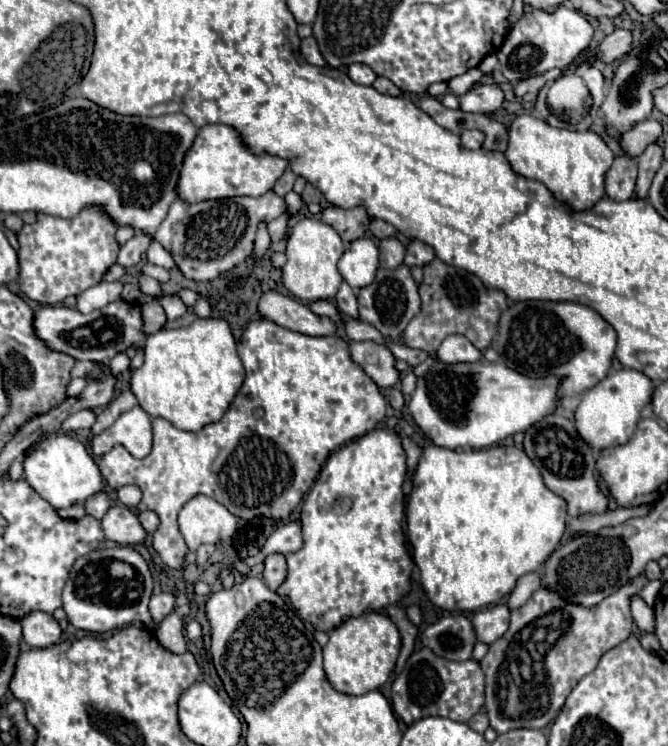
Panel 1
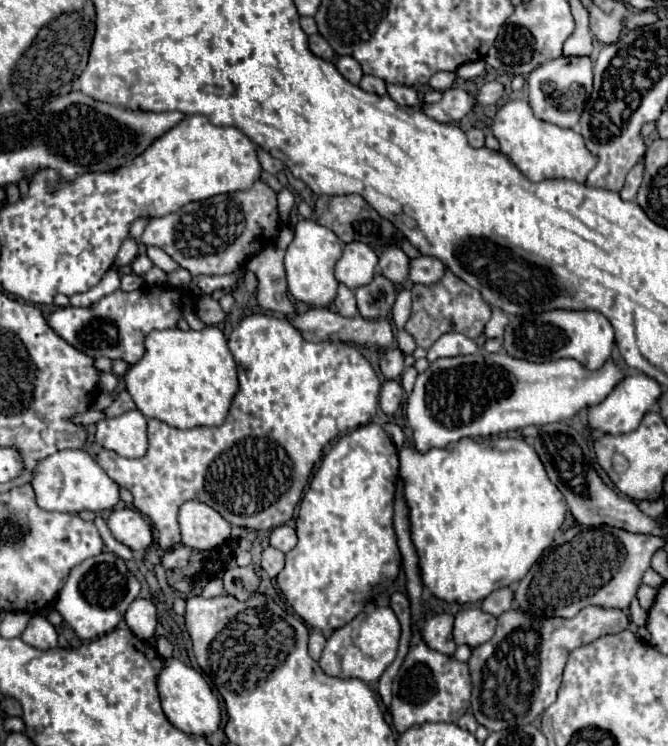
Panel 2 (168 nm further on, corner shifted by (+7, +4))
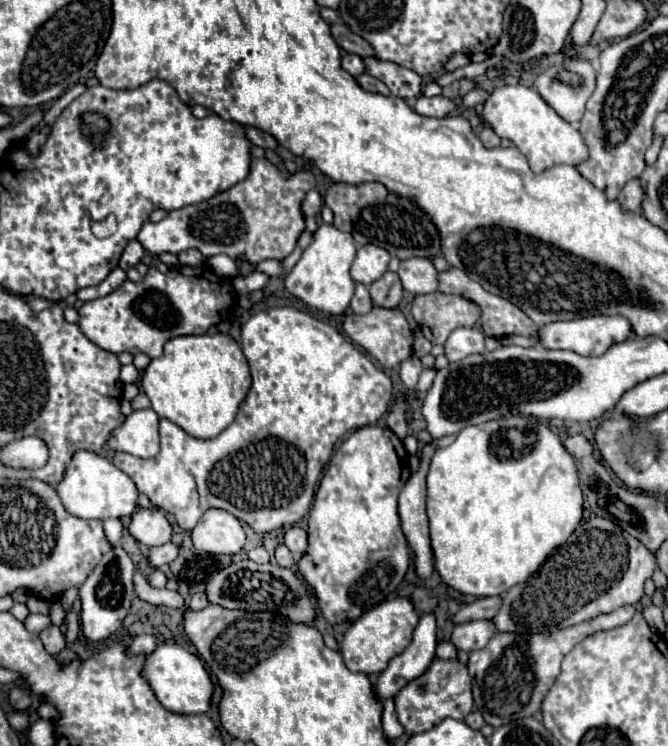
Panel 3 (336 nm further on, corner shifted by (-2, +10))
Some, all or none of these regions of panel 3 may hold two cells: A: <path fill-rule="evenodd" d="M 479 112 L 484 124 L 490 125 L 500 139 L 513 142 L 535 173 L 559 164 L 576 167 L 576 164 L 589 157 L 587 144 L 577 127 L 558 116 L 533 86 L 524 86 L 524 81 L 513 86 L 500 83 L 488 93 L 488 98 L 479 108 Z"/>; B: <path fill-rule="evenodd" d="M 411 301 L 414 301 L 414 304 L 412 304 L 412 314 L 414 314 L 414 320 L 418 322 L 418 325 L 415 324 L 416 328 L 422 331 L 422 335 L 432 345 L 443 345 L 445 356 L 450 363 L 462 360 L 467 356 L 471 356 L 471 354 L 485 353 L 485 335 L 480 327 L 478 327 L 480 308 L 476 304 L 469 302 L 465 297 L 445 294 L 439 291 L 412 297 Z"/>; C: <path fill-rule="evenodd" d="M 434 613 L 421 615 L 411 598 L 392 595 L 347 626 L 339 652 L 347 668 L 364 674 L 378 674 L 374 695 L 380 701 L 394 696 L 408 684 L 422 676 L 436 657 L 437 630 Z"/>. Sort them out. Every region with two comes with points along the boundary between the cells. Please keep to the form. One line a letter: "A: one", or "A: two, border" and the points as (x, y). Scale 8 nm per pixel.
A: one
B: two, border (477, 326), (457, 327), (447, 337), (444, 345)
C: two, border (421, 615), (412, 632), (412, 638), (406, 647), (401, 652), (398, 652), (377, 673)

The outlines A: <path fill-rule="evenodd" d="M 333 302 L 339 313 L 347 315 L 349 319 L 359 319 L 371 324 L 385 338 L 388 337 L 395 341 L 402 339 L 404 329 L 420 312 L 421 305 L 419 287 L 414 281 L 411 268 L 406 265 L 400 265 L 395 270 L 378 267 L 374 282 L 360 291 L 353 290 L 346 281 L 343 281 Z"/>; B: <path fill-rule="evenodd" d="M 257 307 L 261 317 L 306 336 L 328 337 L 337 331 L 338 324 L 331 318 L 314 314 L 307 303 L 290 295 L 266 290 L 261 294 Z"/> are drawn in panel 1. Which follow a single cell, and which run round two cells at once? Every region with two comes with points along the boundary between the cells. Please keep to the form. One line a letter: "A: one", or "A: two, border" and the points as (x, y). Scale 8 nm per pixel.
A: two, border (357, 291), (356, 303), (359, 318)
B: one

